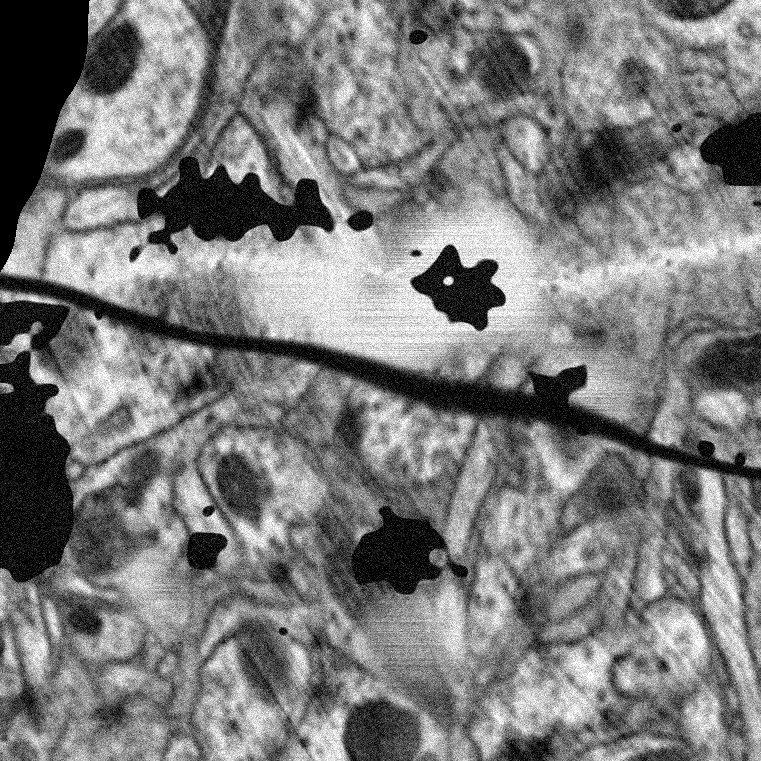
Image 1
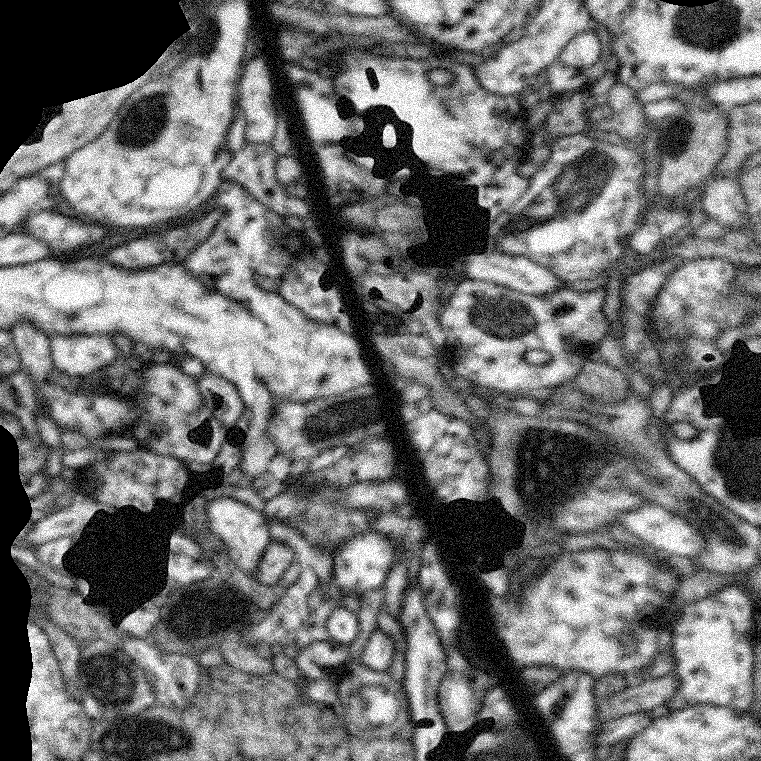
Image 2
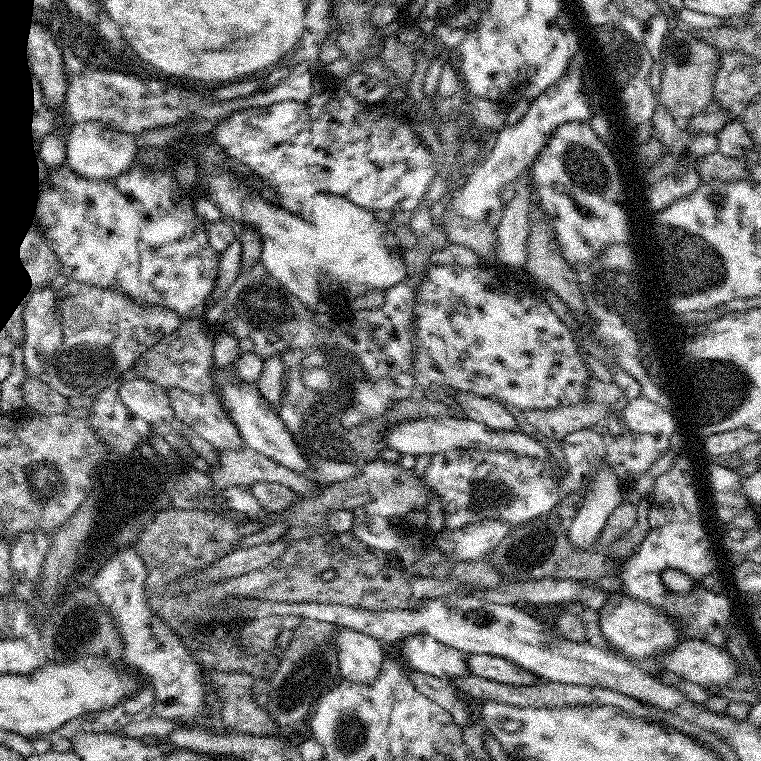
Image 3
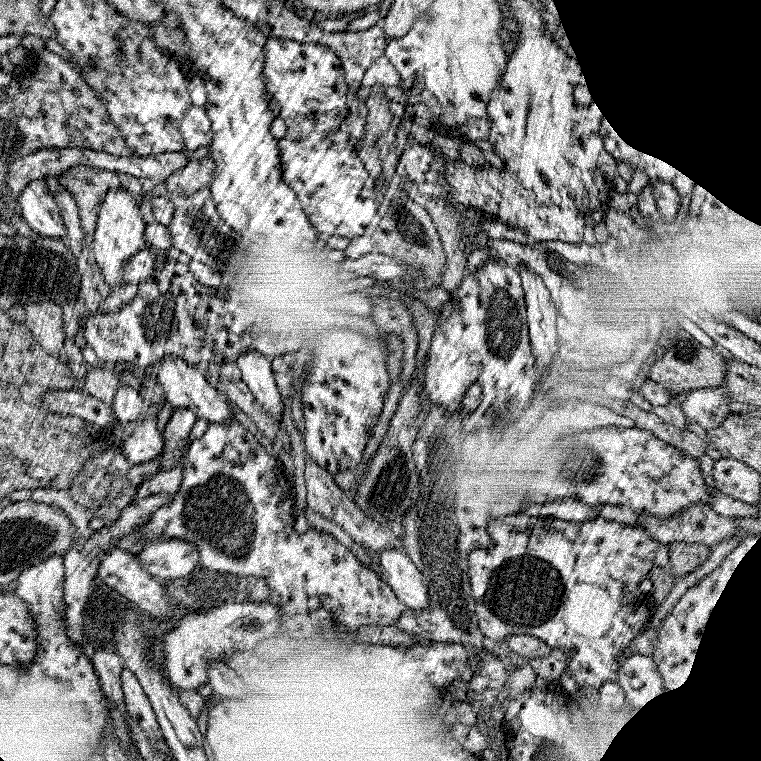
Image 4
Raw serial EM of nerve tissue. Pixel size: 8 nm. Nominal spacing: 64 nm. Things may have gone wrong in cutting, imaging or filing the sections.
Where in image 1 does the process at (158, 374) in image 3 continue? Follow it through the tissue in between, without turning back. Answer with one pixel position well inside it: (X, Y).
(475, 154)

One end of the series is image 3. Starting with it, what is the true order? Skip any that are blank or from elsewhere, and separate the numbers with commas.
3, 1, 4, 2

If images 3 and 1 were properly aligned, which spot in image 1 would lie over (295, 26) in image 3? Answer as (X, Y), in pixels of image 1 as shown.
(141, 167)

